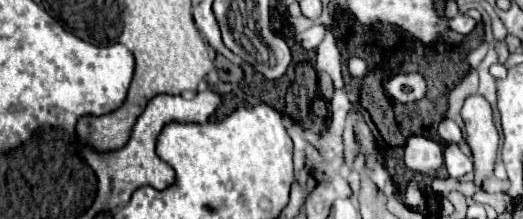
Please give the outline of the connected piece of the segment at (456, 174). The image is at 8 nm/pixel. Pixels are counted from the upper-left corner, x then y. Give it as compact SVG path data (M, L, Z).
M448 144L448 148L444 150L444 164L452 178L460 178L472 172L472 160L456 144Z

